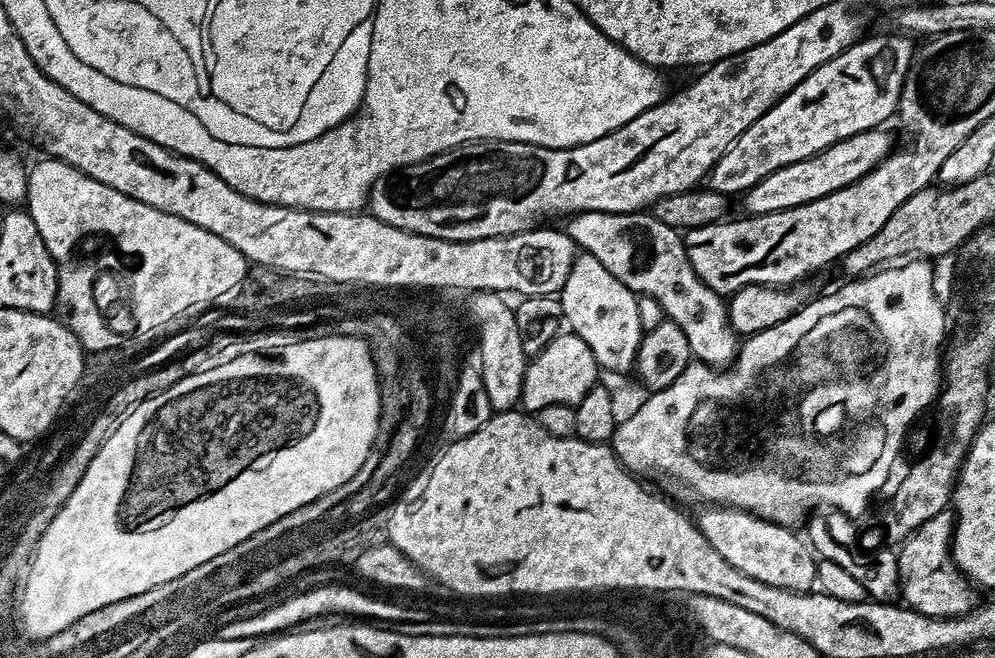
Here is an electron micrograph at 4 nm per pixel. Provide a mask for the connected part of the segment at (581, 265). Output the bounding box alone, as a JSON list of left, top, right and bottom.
[558,252,643,373]

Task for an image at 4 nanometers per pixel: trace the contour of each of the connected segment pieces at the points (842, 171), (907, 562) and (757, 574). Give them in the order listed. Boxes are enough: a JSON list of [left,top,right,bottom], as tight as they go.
[[743,127,893,216],[896,510,977,616],[698,506,817,592]]

